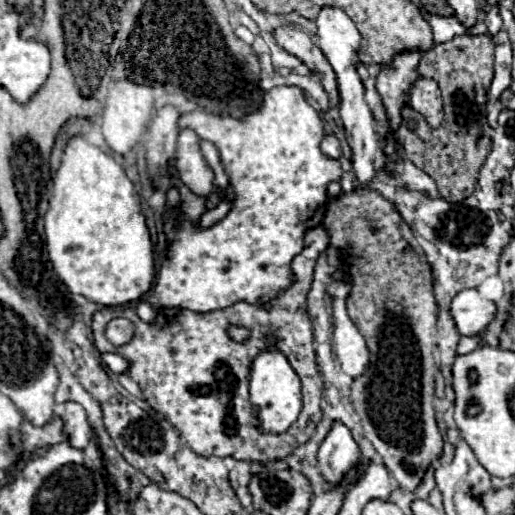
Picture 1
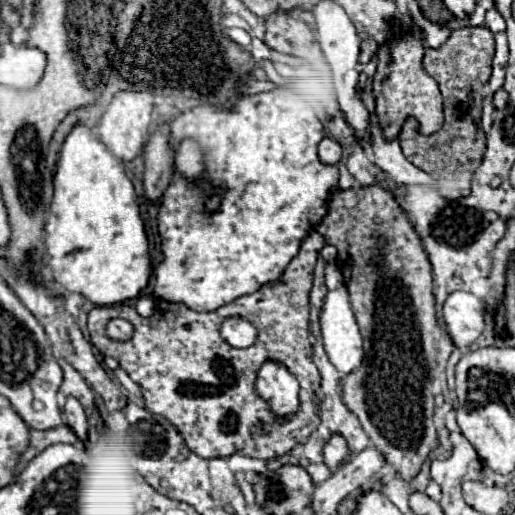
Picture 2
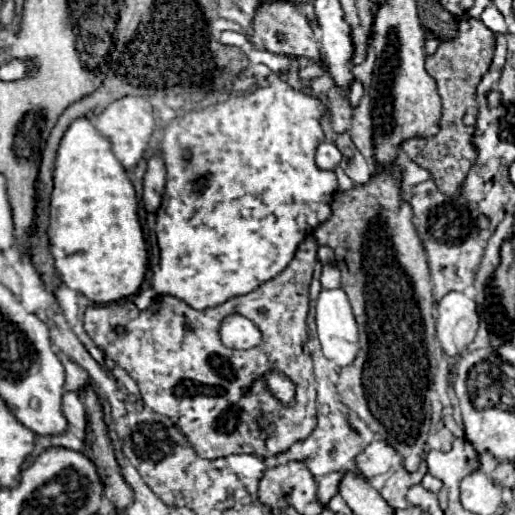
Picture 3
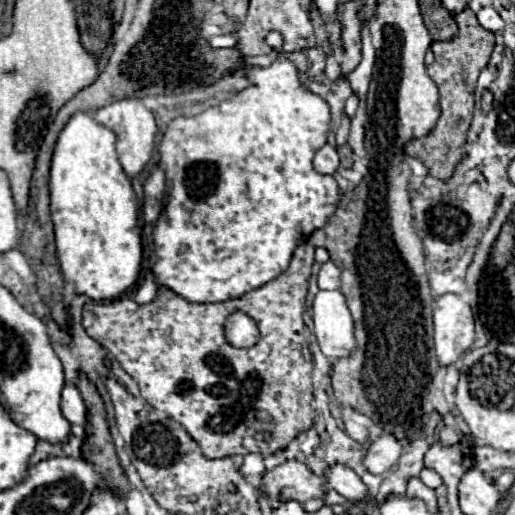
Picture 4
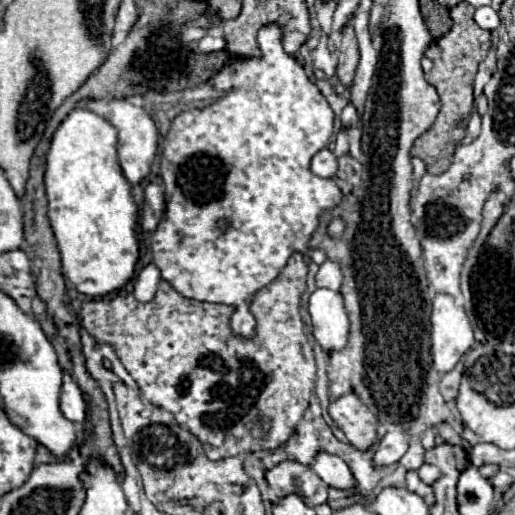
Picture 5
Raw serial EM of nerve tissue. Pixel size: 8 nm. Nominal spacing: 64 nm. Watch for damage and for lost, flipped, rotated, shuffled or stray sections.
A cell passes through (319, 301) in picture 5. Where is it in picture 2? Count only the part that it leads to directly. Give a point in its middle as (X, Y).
(342, 338)

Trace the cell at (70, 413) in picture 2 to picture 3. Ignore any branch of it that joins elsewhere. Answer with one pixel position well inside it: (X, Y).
(74, 411)

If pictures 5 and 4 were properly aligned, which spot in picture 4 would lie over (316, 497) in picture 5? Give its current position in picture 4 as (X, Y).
(316, 497)

